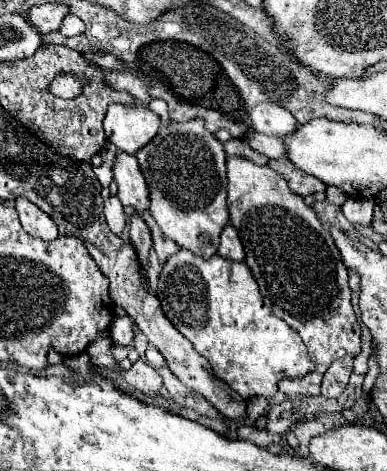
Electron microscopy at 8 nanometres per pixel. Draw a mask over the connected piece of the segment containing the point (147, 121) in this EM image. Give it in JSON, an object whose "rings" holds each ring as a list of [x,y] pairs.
{"rings":[[[112,104],[104,118],[104,130],[108,142],[126,154],[136,154],[148,144],[160,128],[160,116],[148,106],[122,106]]]}

